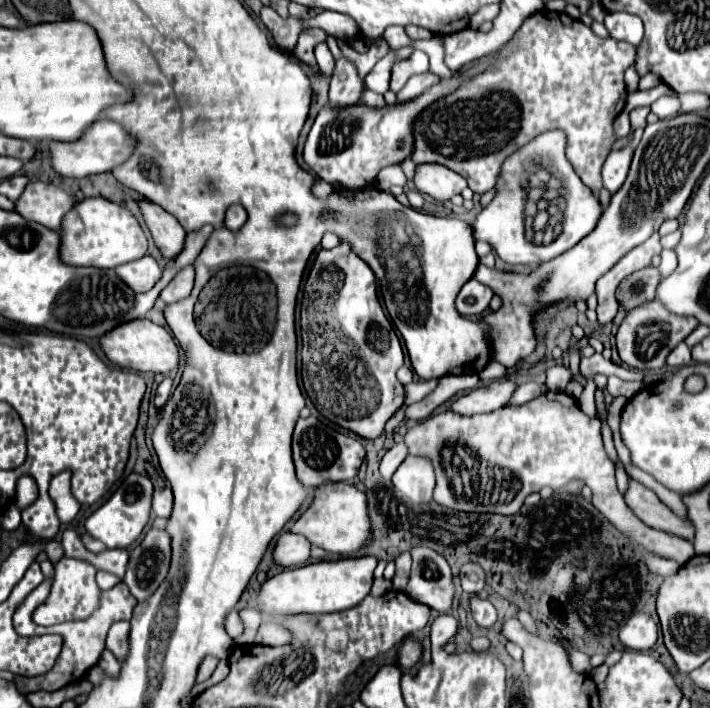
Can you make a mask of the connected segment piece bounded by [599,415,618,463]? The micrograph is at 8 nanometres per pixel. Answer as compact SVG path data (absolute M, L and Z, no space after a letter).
M601 415L599 418L602 422L601 434L602 434L602 439L603 439L605 451L606 451L608 457L614 463L616 463L618 461L618 455L617 455L617 451L614 446L611 429L609 428L607 423L602 419Z

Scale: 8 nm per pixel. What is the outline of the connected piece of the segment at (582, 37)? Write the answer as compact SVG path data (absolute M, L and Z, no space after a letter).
M542 10L528 16L528 20L524 20L524 24L516 30L516 36L512 36L498 54L500 64L496 64L496 68L486 68L480 76L468 80L468 84L460 84L452 96L444 96L444 100L436 100L436 104L430 104L424 112L420 112L414 124L416 148L410 158L416 164L444 164L464 176L476 194L484 194L494 188L500 166L512 152L538 134L560 128L568 136L566 154L574 164L574 170L584 184L598 192L602 188L600 168L616 142L612 120L626 104L624 72L635 62L636 48L614 38L598 38L586 24L572 20L564 12Z

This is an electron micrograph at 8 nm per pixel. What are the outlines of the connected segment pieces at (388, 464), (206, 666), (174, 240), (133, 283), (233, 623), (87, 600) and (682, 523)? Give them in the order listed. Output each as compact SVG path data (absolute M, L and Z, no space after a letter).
M404 442L394 444L382 458L380 462L380 474L384 480L390 480L392 474L396 472L396 468L402 464L402 460L408 456L408 446Z
M206 656L206 658L202 660L202 664L200 664L198 674L196 674L196 682L204 682L206 678L210 678L210 674L214 672L214 668L216 668L218 662L220 662L220 660L214 658L214 656Z
M146 198L138 200L138 208L144 216L144 222L152 234L154 244L158 246L158 250L164 254L166 260L172 260L184 246L186 230L172 214L168 214L164 208Z
M146 254L140 260L128 262L128 264L120 264L114 270L134 292L150 290L162 276L162 268L150 254Z
M236 608L230 612L230 616L226 616L226 632L228 632L232 638L236 638L236 636L242 634L242 620L240 620Z
M63 557L54 565L54 584L44 606L38 606L34 612L34 622L40 626L54 626L70 620L86 620L100 604L100 588L94 580L96 568L84 560Z
M630 480L630 488L624 494L626 504L630 506L630 510L648 526L668 532L668 534L676 534L684 540L694 540L694 528L690 520L684 520L680 516L676 516L666 504L660 502L660 498L646 488L644 484Z

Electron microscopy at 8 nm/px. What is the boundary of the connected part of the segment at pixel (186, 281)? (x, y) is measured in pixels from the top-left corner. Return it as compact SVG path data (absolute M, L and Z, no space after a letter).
M186 266L186 268L182 268L182 270L174 276L174 280L162 290L160 300L162 300L164 304L178 302L178 300L190 296L188 292L192 290L192 286L194 286L194 268L192 268L192 266Z

